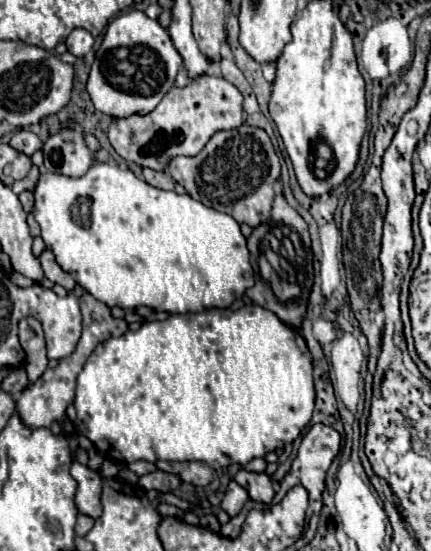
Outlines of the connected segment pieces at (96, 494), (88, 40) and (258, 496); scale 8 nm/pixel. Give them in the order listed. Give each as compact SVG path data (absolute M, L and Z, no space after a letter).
M74 461L70 467L70 474L78 481L78 491L76 491L76 507L80 513L98 519L102 515L102 503L100 503L100 495L102 495L102 485L104 479L108 477L116 477L116 473L120 471L120 465L112 463L112 461L104 461L102 467L98 471L80 465L78 461Z
M74 29L66 39L68 51L76 57L84 57L88 51L92 51L92 45L94 45L94 39L86 29Z
M240 469L236 475L234 475L234 481L238 485L242 485L250 499L254 501L262 501L262 503L270 503L272 497L274 497L274 481L270 475L266 473L252 473L252 471L246 471L246 469Z

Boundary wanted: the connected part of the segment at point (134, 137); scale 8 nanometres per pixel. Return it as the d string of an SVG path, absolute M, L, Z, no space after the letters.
M204 75L196 81L190 81L182 89L170 89L158 103L158 107L146 115L134 113L130 117L112 119L108 127L108 139L114 151L126 161L134 161L140 167L164 171L170 159L178 155L198 155L216 131L234 129L242 123L244 111L240 91L222 77Z

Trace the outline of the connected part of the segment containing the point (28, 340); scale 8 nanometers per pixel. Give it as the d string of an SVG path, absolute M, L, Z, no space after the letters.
M28 317L20 321L20 345L26 351L26 363L30 363L30 373L28 373L28 387L44 373L48 365L46 357L46 343L44 343L44 333L42 325L38 319Z

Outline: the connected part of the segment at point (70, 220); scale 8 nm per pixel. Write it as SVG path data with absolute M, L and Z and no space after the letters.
M96 161L88 169L88 173L84 177L72 179L60 173L44 173L40 175L40 181L34 189L36 195L36 205L34 205L34 217L40 223L42 229L42 239L46 243L46 249L50 249L56 255L56 263L84 289L88 291L92 297L96 297L98 301L106 303L108 307L122 307L122 309L134 309L140 305L152 307L156 311L170 311L170 313L192 313L192 311L206 311L206 309L224 309L228 305L232 305L232 301L236 297L242 297L244 291L248 287L252 287L254 283L254 271L250 267L248 261L248 249L246 249L246 239L240 233L240 225L234 221L234 217L220 213L212 207L202 205L200 201L194 201L188 193L180 195L176 191L164 191L164 189L156 189L152 185L148 185L144 179L138 179L130 169L120 169L116 165L110 163L102 163Z

